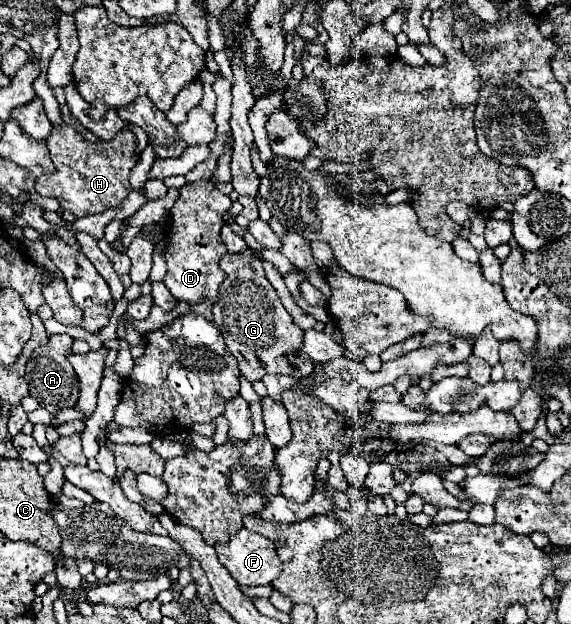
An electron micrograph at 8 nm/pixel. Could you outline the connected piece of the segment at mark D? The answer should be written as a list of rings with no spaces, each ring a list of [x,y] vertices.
[[[194,182],[186,184],[180,192],[180,198],[174,202],[170,216],[172,222],[166,230],[168,248],[164,258],[168,262],[168,272],[164,278],[166,288],[172,292],[176,300],[184,300],[188,304],[196,304],[202,298],[216,302],[218,286],[224,282],[226,274],[218,266],[220,258],[228,252],[220,240],[220,228],[224,224],[222,214],[232,206],[232,200],[218,192],[212,182]]]

